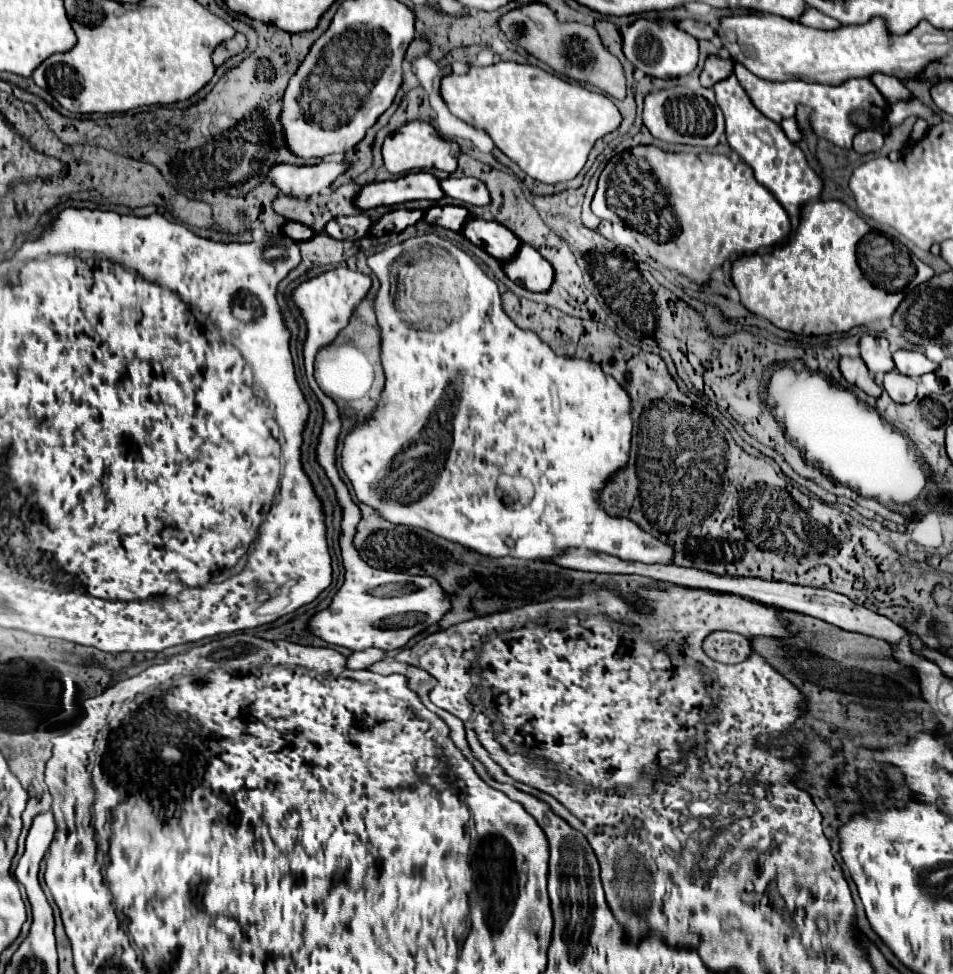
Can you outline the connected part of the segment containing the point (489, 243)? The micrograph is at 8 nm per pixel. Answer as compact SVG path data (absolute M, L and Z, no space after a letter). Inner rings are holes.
M470 218L462 232L472 244L482 246L496 260L510 260L520 246L520 240L508 228L482 218Z

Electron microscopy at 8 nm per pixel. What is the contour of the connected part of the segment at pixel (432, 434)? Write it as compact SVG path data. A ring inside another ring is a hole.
M437 235L435 236L436 246L444 248L450 252L450 256L456 260L460 274L462 274L462 282L464 282L464 290L460 294L454 294L454 298L450 298L450 310L448 312L438 312L438 316L434 314L434 324L430 324L430 328L412 328L396 310L394 298L390 296L390 264L402 254L414 248L421 247L421 239L418 241L416 237L411 238L398 244L398 246L390 246L382 252L376 252L374 256L368 258L368 266L376 272L378 280L380 280L380 290L376 296L376 314L378 314L378 324L382 328L382 362L384 362L384 372L386 372L386 388L382 392L380 404L376 408L376 412L372 412L370 420L364 426L358 426L350 436L346 436L344 440L344 448L342 448L342 468L346 472L346 476L350 478L354 492L358 496L360 502L366 502L370 506L374 506L386 520L394 522L394 524L406 524L406 526L416 526L416 528L424 528L428 532L434 532L442 538L448 538L452 542L458 542L466 548L472 548L476 552L488 554L488 556L512 556L512 558L552 558L556 556L556 552L564 552L564 548L588 548L588 550L596 550L596 552L604 552L604 554L612 554L620 560L628 560L628 562L650 562L650 564L670 564L672 562L672 546L650 536L648 532L644 532L636 522L632 520L620 520L614 516L608 516L600 504L596 502L596 492L604 486L604 482L610 478L612 472L616 472L618 468L622 468L628 462L628 450L630 450L630 434L632 434L632 420L630 420L630 398L628 394L622 390L622 386L608 374L602 372L602 368L594 362L588 360L572 360L572 358L562 358L556 356L548 344L544 344L534 332L530 330L520 330L502 310L500 306L500 292L498 286L492 278L488 278L482 268L462 250L458 250L450 241L443 240ZM500 474L510 474L510 476L524 476L532 482L534 486L534 498L530 500L528 506L514 510L510 506L506 506L498 494L496 494L496 482Z

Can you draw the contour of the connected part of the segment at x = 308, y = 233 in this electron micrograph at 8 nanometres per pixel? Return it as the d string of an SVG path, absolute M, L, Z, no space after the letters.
M286 222L284 224L284 234L288 234L292 240L296 240L296 242L302 242L302 240L308 240L308 238L312 238L312 230L308 228L308 226L304 226L304 224L298 224L298 222Z

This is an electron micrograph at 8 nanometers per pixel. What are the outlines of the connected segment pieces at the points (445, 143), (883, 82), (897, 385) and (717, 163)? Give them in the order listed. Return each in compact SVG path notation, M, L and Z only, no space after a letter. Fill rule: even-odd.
M406 122L402 128L398 128L392 136L388 136L382 144L382 160L384 168L390 174L402 174L410 170L444 170L454 172L456 170L456 158L460 154L460 148L452 140L444 140L432 124L428 122Z
M874 74L872 82L878 86L878 90L888 98L890 104L896 102L908 102L914 100L914 94L894 76L886 76L886 74Z
M892 370L884 376L884 390L890 394L890 398L894 402L908 404L916 396L916 382L914 382L914 378Z
M642 144L608 160L598 178L598 190L592 200L592 212L600 218L606 218L608 214L608 222L624 222L626 228L636 230L638 244L648 250L648 254L656 262L666 268L678 270L680 274L688 276L698 284L704 284L710 278L710 272L718 268L724 260L730 260L738 254L756 252L764 246L774 246L790 234L790 220L786 210L762 184L756 182L752 170L744 162L732 162L728 156L710 152L664 152L656 146Z

